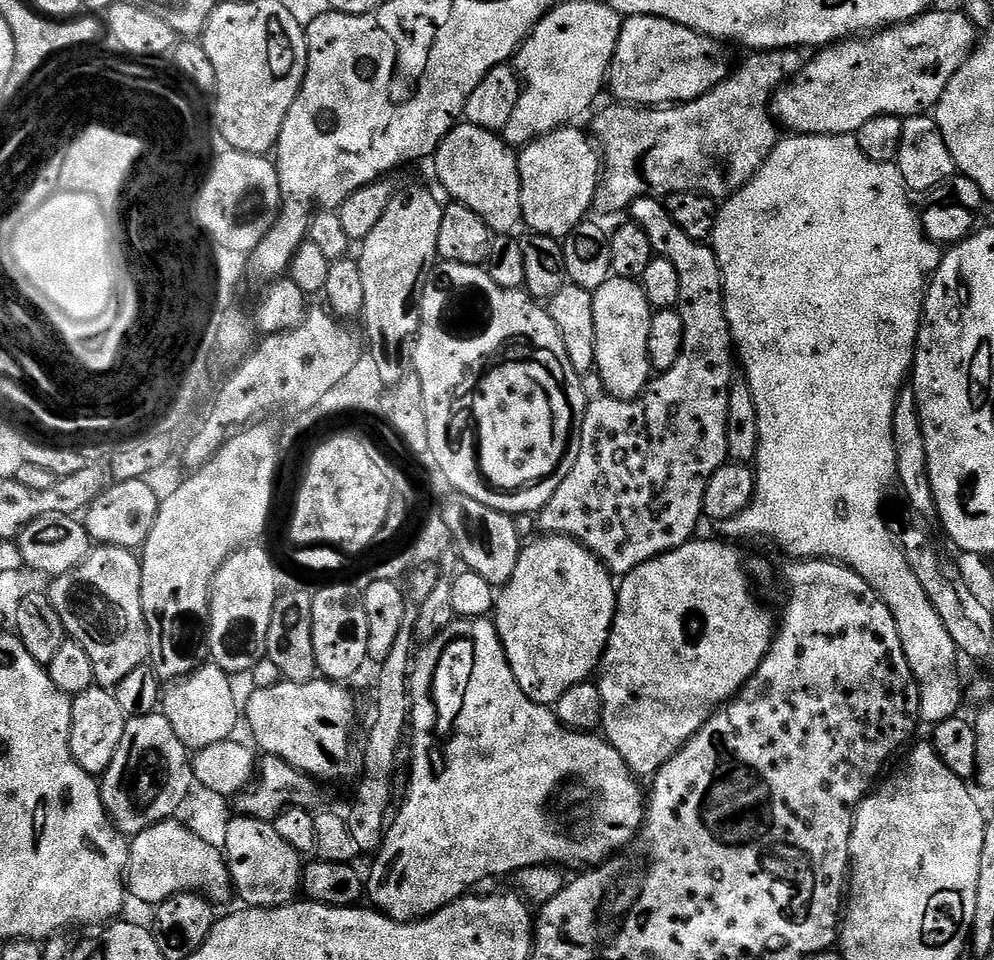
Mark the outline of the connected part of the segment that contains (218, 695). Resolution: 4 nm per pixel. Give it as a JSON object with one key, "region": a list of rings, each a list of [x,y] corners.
{"region":[[[205,663],[195,672],[175,681],[163,693],[162,714],[174,726],[174,734],[189,750],[214,746],[214,742],[233,739],[236,723],[241,723],[242,708],[236,705],[236,692],[232,689],[233,677],[223,672],[217,664]]]}

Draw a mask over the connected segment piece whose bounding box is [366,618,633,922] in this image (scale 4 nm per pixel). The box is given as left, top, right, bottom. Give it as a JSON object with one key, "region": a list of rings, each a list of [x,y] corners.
{"region":[[[456,618],[451,624],[442,629],[433,640],[427,641],[415,653],[412,661],[412,671],[408,677],[408,691],[412,698],[412,715],[410,717],[410,748],[412,744],[412,777],[408,780],[408,797],[404,800],[404,805],[400,808],[400,813],[395,813],[394,819],[389,823],[385,834],[384,841],[380,847],[380,851],[375,853],[372,864],[372,873],[366,876],[366,896],[369,901],[385,916],[389,916],[392,920],[403,920],[405,922],[415,922],[424,919],[425,916],[432,916],[438,910],[442,910],[448,904],[460,899],[469,890],[475,886],[479,880],[488,880],[491,876],[504,876],[515,874],[529,868],[535,864],[551,864],[553,866],[565,866],[564,864],[573,864],[574,867],[588,870],[593,866],[599,865],[605,859],[606,852],[603,848],[589,846],[570,847],[568,840],[564,840],[564,836],[560,836],[560,832],[556,832],[556,828],[552,828],[550,818],[546,818],[546,802],[550,798],[550,789],[552,788],[552,780],[558,780],[558,772],[562,772],[563,782],[579,782],[581,778],[586,778],[586,782],[594,784],[602,794],[604,800],[608,804],[608,776],[610,778],[626,778],[632,777],[632,771],[622,762],[622,756],[618,754],[618,750],[610,750],[608,744],[608,754],[604,754],[604,750],[598,750],[598,754],[572,754],[574,750],[570,748],[571,728],[565,728],[556,717],[555,711],[549,705],[536,704],[530,698],[526,698],[526,694],[522,694],[522,690],[518,686],[518,682],[514,678],[514,670],[510,670],[508,659],[504,653],[504,647],[500,641],[500,635],[496,629],[495,623],[491,619],[482,620],[461,620]]]}

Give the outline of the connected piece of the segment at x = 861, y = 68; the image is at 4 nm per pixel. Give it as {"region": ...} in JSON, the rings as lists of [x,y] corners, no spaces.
{"region":[[[963,11],[923,12],[907,24],[893,24],[890,28],[877,30],[863,38],[841,40],[829,47],[819,49],[804,69],[779,88],[772,97],[770,111],[779,127],[801,136],[851,136],[870,118],[898,116],[907,118],[928,114],[942,98],[950,78],[970,58],[977,46],[978,31]]]}

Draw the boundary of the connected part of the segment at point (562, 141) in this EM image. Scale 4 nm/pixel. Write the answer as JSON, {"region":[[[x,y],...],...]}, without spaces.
{"region":[[[565,126],[523,145],[518,156],[522,190],[520,219],[528,232],[563,241],[578,225],[589,219],[594,194],[600,189],[602,156],[589,133],[584,132],[579,132],[576,126]]]}

